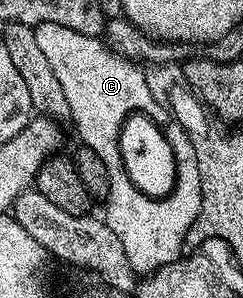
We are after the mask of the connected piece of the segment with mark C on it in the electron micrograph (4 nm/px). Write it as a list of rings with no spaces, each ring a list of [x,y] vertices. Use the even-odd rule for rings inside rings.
[[[42,23],[35,26],[38,48],[42,55],[46,55],[50,63],[50,71],[54,71],[62,91],[66,94],[66,103],[70,114],[70,121],[76,124],[76,133],[83,144],[89,147],[106,163],[106,171],[110,171],[110,195],[106,202],[108,214],[106,220],[110,231],[118,235],[118,243],[126,251],[126,259],[130,259],[132,268],[137,274],[147,275],[180,260],[184,236],[188,228],[194,223],[199,208],[202,207],[202,187],[198,173],[198,163],[193,159],[191,148],[180,149],[178,153],[179,165],[177,167],[176,185],[164,197],[151,197],[144,194],[131,182],[130,175],[124,169],[122,155],[120,154],[120,129],[132,114],[140,113],[143,116],[155,118],[156,112],[161,112],[162,106],[150,95],[150,87],[146,87],[144,69],[119,54],[112,52],[100,37],[82,35],[82,31],[74,31],[70,27],[62,27],[58,23]]]

